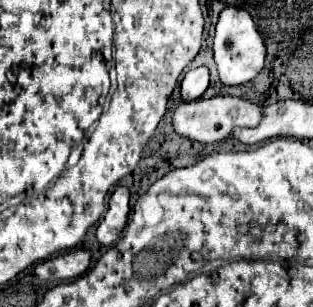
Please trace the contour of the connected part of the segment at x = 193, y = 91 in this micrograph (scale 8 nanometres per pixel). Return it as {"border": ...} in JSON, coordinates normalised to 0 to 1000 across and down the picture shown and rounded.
{"border":[[[658,215],[607,228],[581,261],[581,326],[607,332],[639,319],[671,274],[671,228]]]}

